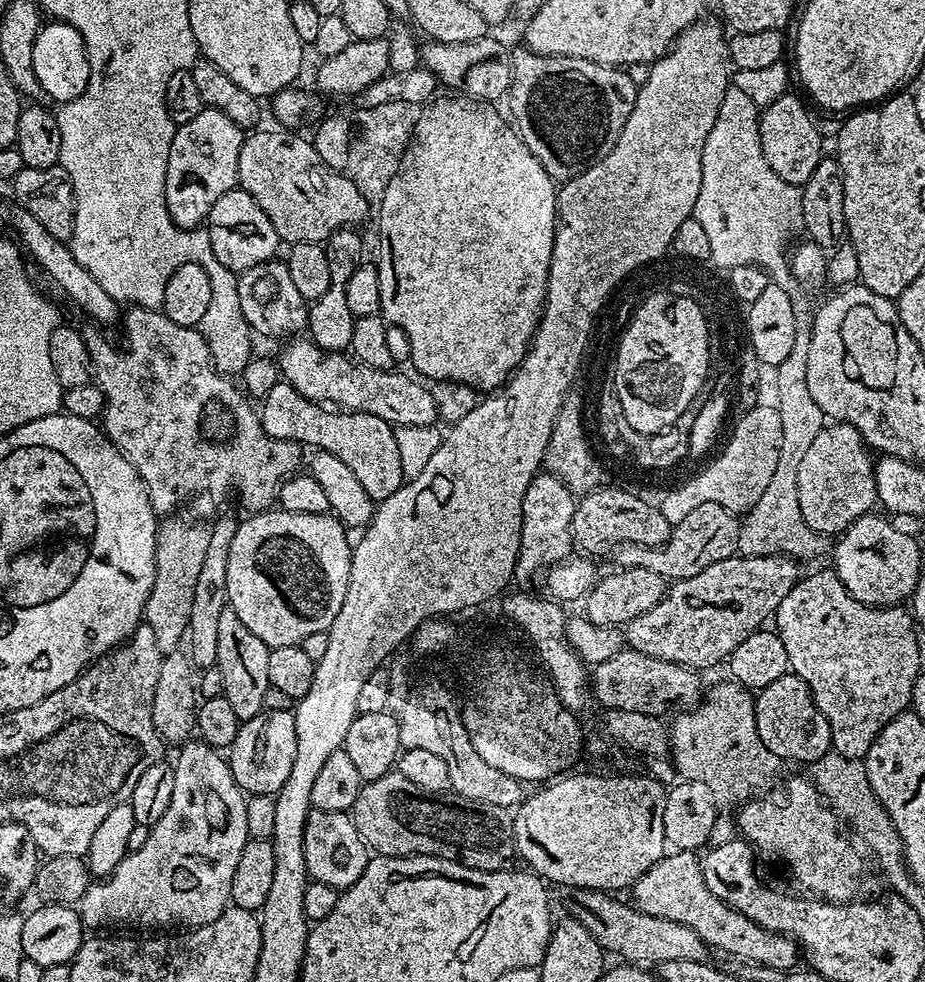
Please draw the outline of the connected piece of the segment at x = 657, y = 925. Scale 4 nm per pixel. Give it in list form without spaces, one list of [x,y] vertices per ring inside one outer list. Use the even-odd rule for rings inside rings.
[[[577,888],[571,893],[570,916],[576,919],[600,943],[605,953],[621,956],[632,966],[663,966],[666,962],[705,962],[710,949],[694,930],[668,918],[654,918],[631,903],[623,904],[615,895],[595,892],[592,888]]]

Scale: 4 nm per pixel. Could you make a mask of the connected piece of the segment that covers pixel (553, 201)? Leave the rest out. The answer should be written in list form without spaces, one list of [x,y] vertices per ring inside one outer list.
[[[441,95],[433,99],[423,109],[423,127],[411,137],[398,172],[390,180],[385,196],[378,203],[381,236],[378,267],[382,286],[380,310],[393,329],[401,328],[404,331],[404,336],[412,347],[412,364],[421,372],[421,377],[429,376],[429,381],[432,382],[465,384],[488,394],[505,384],[524,361],[544,314],[544,305],[548,299],[548,271],[558,223],[558,184],[550,174],[546,174],[542,162],[534,158],[530,146],[526,146],[526,142],[506,116],[504,121],[503,114],[496,109],[499,107],[487,100],[478,100],[475,96],[444,95],[448,96]]]

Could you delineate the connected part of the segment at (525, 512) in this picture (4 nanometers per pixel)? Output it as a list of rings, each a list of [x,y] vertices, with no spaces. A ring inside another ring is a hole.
[[[547,470],[536,473],[530,486],[526,486],[526,494],[522,498],[520,549],[514,573],[517,581],[532,580],[539,572],[547,573],[573,555],[572,519],[577,503],[577,497],[571,489],[554,473]]]

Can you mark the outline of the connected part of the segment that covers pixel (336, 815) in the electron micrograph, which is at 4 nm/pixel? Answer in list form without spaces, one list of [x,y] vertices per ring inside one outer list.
[[[309,812],[304,831],[304,853],[309,877],[341,890],[354,886],[354,882],[362,878],[370,859],[370,849],[347,812]]]

